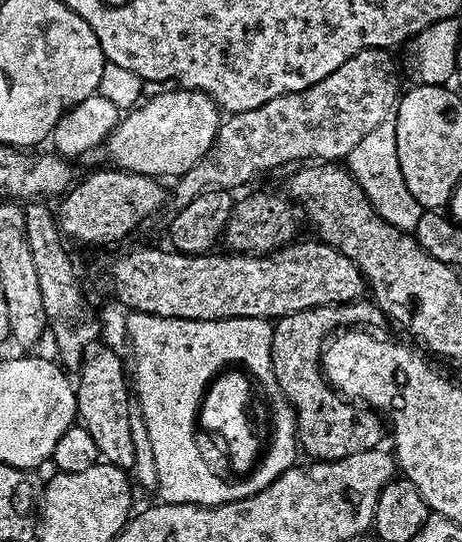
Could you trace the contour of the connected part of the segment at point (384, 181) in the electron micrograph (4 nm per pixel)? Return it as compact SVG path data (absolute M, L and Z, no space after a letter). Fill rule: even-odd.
M386 121L377 125L368 136L361 139L360 144L346 157L345 163L352 177L361 185L365 197L369 197L376 213L389 225L402 231L414 232L425 208L419 204L417 197L413 197L413 193L409 193L405 177L401 177L394 122Z

